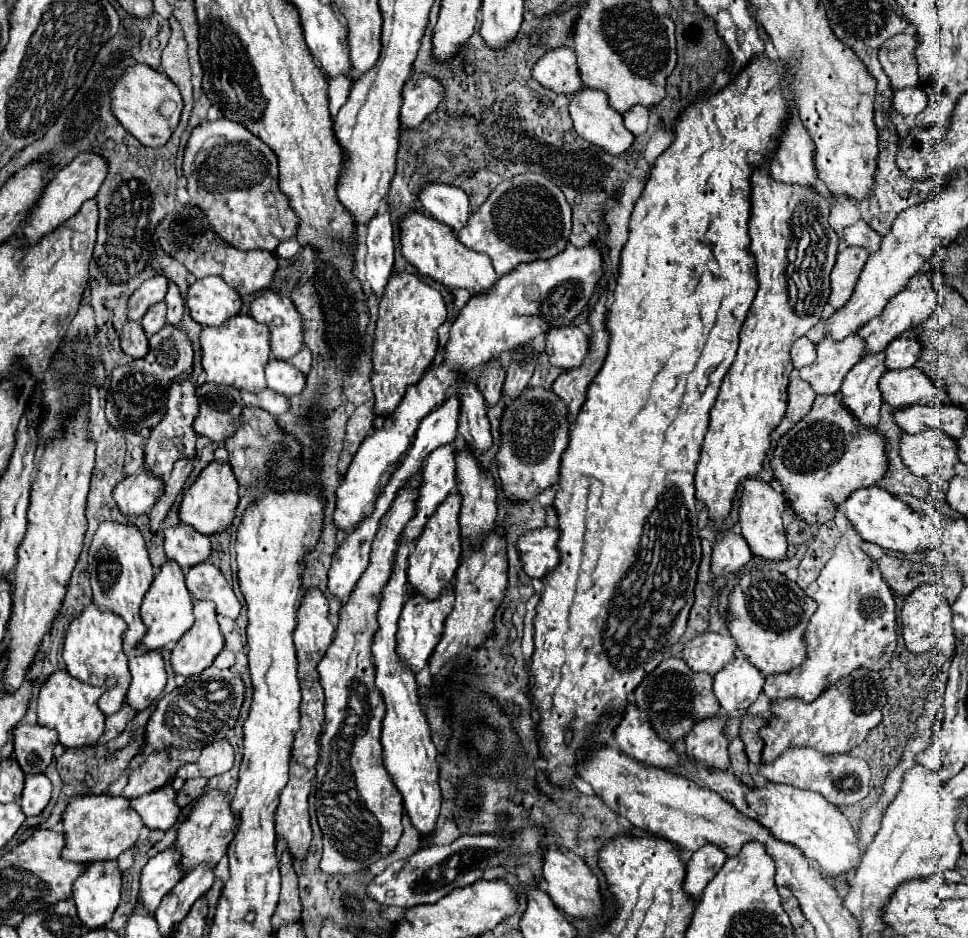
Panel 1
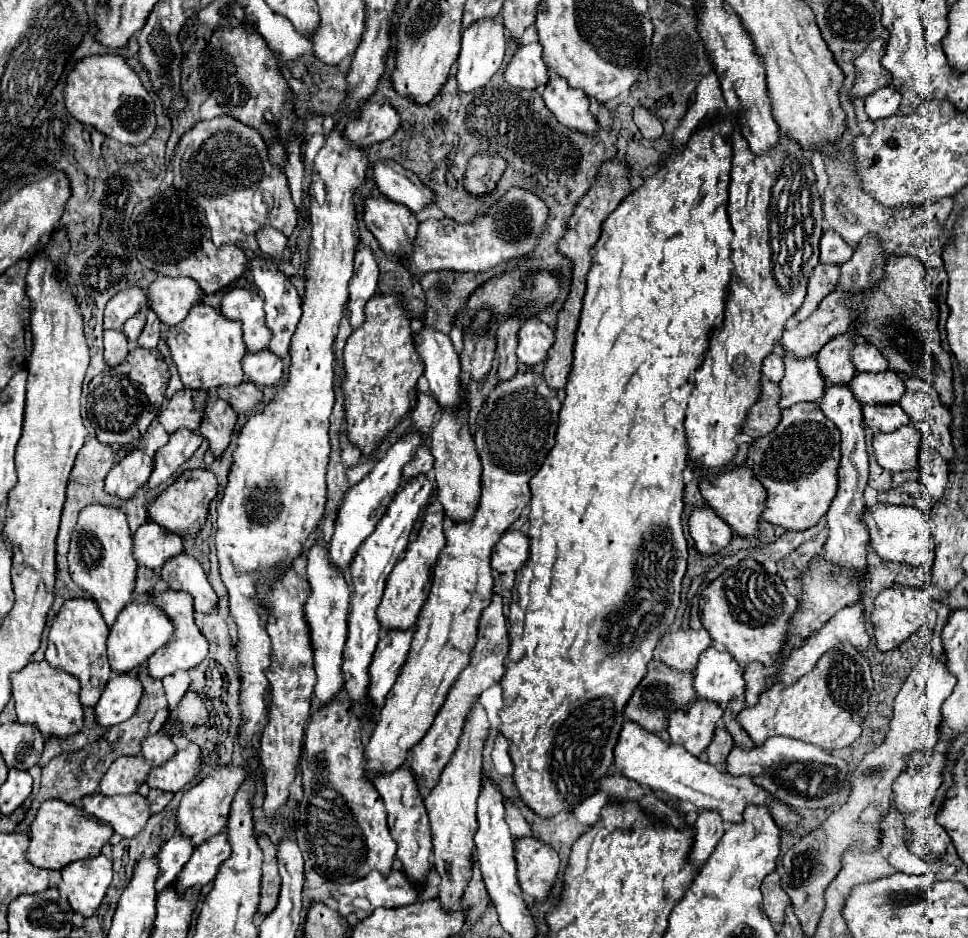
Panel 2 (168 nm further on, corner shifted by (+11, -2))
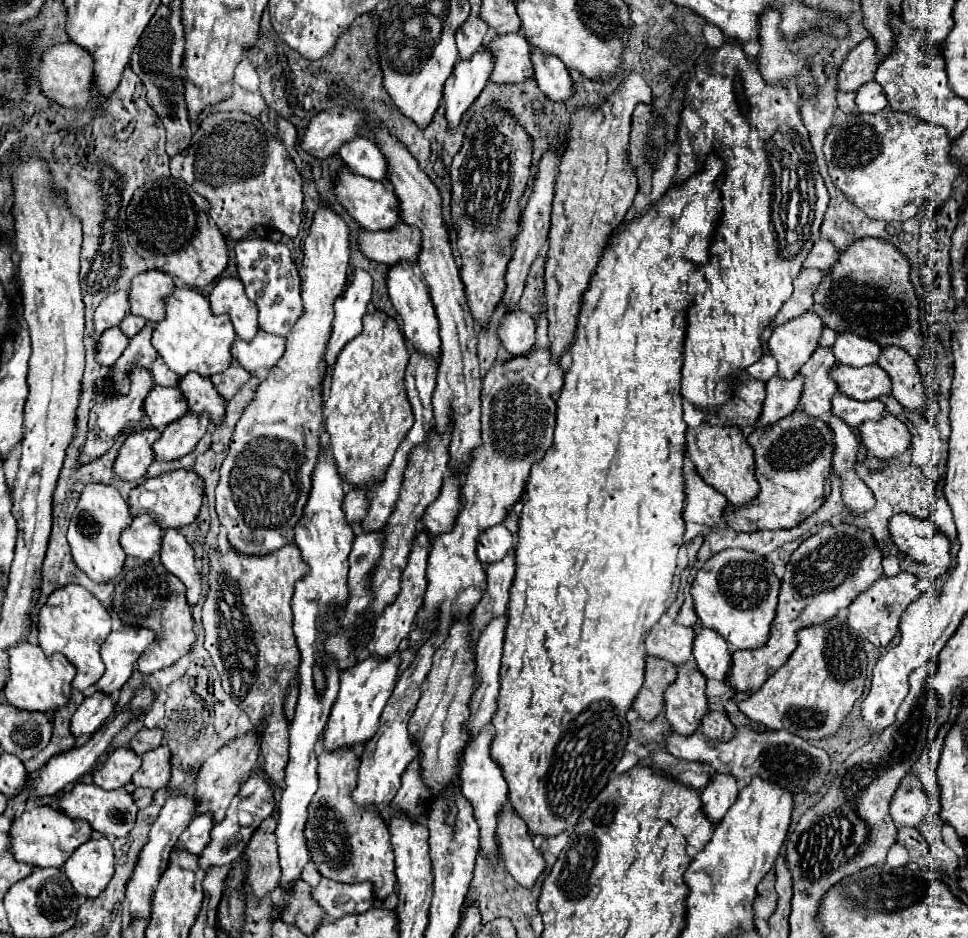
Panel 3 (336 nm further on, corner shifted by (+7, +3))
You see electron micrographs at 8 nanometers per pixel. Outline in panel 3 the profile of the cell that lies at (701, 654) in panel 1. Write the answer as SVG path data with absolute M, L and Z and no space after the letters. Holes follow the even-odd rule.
M678 623L670 627L656 625L652 627L644 643L646 643L646 655L654 655L678 665L686 663L692 657L694 631Z

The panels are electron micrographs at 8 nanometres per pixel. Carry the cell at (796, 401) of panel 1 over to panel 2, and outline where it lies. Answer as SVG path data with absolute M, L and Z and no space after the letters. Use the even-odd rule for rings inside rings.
M762 380L762 396L748 412L748 422L744 424L742 432L752 436L754 440L772 432L780 422L780 412L782 412L778 402L780 402L780 386Z

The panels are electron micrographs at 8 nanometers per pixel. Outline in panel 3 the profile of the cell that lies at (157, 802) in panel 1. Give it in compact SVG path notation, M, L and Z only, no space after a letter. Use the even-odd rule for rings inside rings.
M76 783L64 791L60 797L58 809L64 811L72 819L84 819L90 823L90 827L102 835L114 835L114 837L124 837L132 831L134 821L136 821L136 803L132 795L126 789L114 789L114 791L104 791L94 783Z

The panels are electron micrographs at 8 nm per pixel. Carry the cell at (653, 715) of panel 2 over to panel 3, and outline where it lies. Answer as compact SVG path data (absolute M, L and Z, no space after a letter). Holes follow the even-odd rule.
M646 657L644 685L638 691L632 709L644 719L652 721L664 709L664 689L674 683L676 667L658 657Z

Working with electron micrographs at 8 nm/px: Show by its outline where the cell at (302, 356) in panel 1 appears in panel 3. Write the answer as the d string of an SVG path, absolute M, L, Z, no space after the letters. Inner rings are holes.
M240 239L234 247L236 253L236 271L238 279L244 285L248 299L258 307L258 325L260 329L286 337L292 325L302 315L302 297L300 297L300 275L298 267L292 261L292 253L284 243L274 243L268 239Z

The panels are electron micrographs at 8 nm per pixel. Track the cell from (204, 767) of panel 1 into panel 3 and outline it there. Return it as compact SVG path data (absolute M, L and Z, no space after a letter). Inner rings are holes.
M160 745L142 755L142 767L132 775L132 783L136 787L148 789L162 789L168 785L170 779L170 751L168 747Z

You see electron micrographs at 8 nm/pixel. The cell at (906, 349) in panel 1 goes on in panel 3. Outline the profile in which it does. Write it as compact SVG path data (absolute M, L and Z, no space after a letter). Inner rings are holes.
M846 331L836 335L832 351L838 363L850 365L850 367L862 367L862 365L876 363L880 355L880 345Z

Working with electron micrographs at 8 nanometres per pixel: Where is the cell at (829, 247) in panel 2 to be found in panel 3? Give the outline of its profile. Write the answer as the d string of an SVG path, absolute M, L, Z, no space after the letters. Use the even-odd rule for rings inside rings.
M818 239L808 253L808 261L804 261L804 269L810 269L810 267L816 267L820 271L830 269L834 265L836 257L838 257L838 251L834 249L834 245L830 241Z

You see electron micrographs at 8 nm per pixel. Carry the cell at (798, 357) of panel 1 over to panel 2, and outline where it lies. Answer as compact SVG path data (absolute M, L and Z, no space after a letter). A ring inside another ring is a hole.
M770 354L762 364L762 376L772 382L780 382L784 376L784 358Z

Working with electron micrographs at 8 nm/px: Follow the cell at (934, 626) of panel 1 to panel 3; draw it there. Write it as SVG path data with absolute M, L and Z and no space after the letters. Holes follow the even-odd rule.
M898 573L896 577L880 577L872 587L862 591L848 607L848 625L856 629L866 641L870 641L876 647L886 647L894 635L898 633L898 621L900 615L906 611L906 607L920 597L920 591L916 589L916 577L912 573Z

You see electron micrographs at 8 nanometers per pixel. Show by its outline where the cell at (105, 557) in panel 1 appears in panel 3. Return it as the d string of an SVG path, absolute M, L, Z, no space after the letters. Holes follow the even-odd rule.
M88 483L82 489L76 511L72 513L68 527L68 545L72 549L74 563L96 583L106 583L120 575L126 553L120 547L120 533L132 521L128 503L122 499L116 487L106 483Z

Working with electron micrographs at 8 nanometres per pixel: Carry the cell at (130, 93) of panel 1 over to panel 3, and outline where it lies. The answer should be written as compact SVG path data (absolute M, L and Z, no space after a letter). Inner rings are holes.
M56 43L40 57L36 81L40 83L42 93L62 107L84 107L90 101L88 89L92 85L92 57L76 43Z

